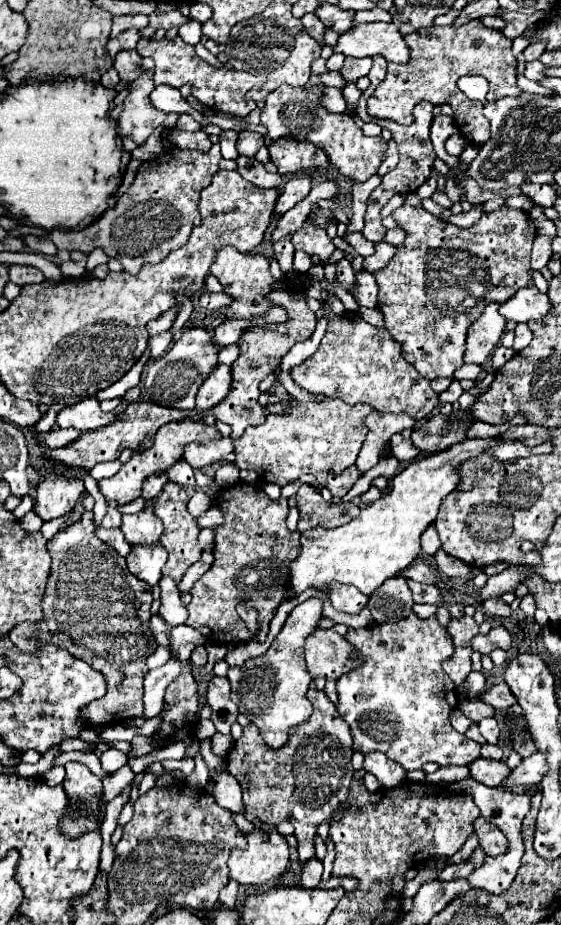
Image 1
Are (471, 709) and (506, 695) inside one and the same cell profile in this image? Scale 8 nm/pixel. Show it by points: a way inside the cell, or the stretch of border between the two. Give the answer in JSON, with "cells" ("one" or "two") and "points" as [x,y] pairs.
{"cells":"two","points":[[478,699],[482,702],[485,702],[486,704],[489,704],[490,706],[493,706],[497,711]]}

